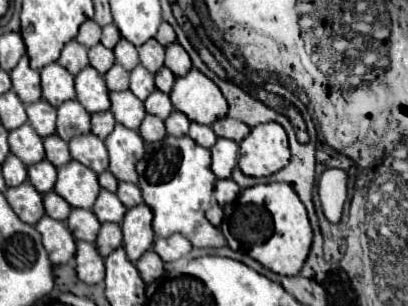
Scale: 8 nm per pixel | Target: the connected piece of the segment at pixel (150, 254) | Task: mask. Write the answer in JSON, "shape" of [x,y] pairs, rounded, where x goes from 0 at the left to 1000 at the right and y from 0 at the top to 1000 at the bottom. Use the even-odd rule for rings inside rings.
{"shape":[[[360,817],[341,850],[336,850],[336,882],[341,882],[341,902],[365,928],[385,908],[395,908],[400,895],[400,850],[385,837],[380,817]]]}

